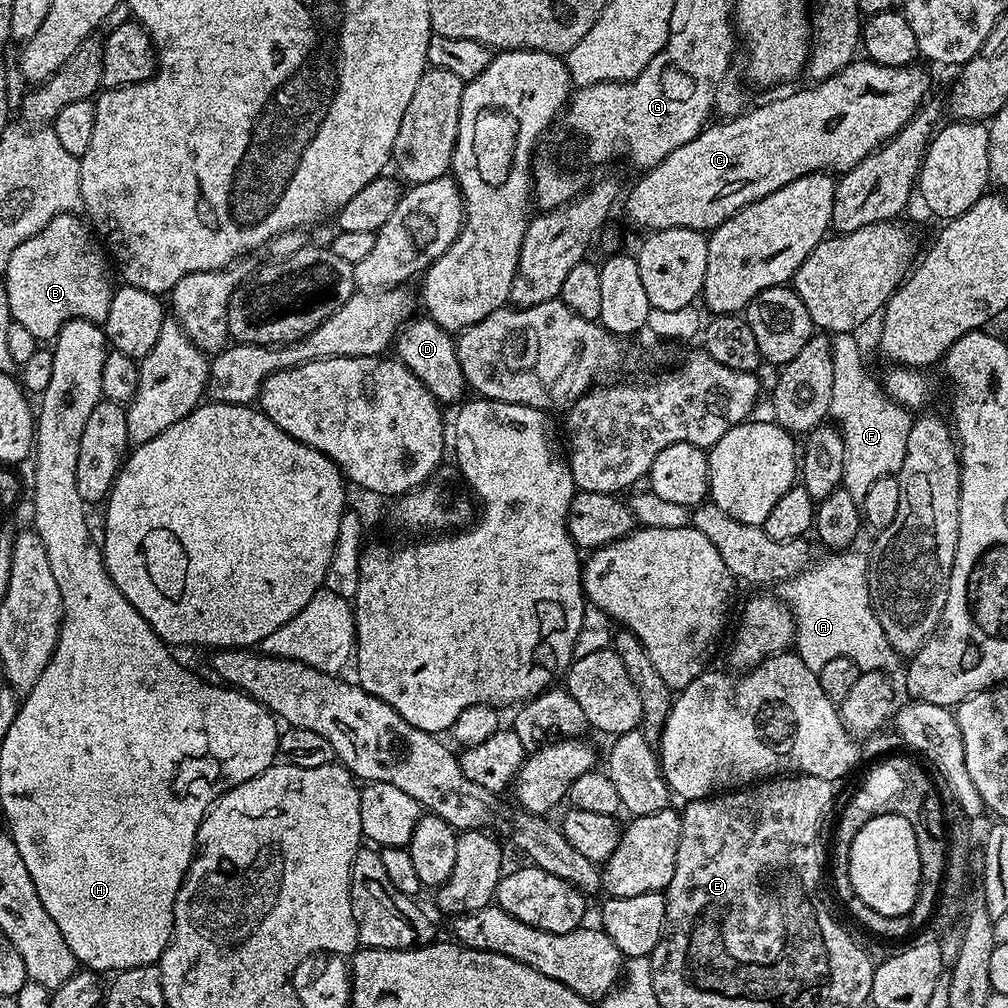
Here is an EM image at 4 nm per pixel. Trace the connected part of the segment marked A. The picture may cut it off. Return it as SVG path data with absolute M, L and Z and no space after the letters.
M844 550L832 554L821 564L813 563L797 576L783 581L778 588L780 599L792 611L796 622L794 651L817 674L830 658L843 656L855 662L861 672L883 670L892 674L902 664L872 609L868 593L868 556L856 551Z

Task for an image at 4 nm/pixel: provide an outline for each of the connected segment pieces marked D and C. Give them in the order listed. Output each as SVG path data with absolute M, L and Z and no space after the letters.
M413 318L400 329L394 341L395 359L402 361L441 405L447 406L452 403L455 405L465 399L466 385L462 366L458 364L456 357L456 342L453 333L438 326L438 322L434 322L431 318L423 319Z
M856 58L842 70L838 70L838 74L808 86L812 88L804 88L801 92L792 92L789 96L780 96L777 100L762 105L761 108L749 107L740 115L720 122L724 124L714 125L715 123L713 123L711 126L705 127L704 131L699 132L690 142L686 142L686 146L678 146L678 150L674 150L674 154L666 154L666 158L662 162L658 162L653 168L647 169L641 175L644 177L628 192L628 201L624 204L625 214L640 227L648 228L644 230L689 228L695 232L708 234L711 233L713 228L722 226L722 222L726 222L738 210L766 198L766 194L774 194L774 190L778 190L806 174L811 172L827 172L829 174L849 172L854 166L858 166L858 162L862 162L862 158L869 156L875 148L881 148L887 140L891 140L893 136L898 135L902 130L902 126L906 126L906 122L910 122L910 118L925 103L926 97L924 95L928 92L928 76L922 69L916 67L886 66L876 64L875 61L867 58Z

